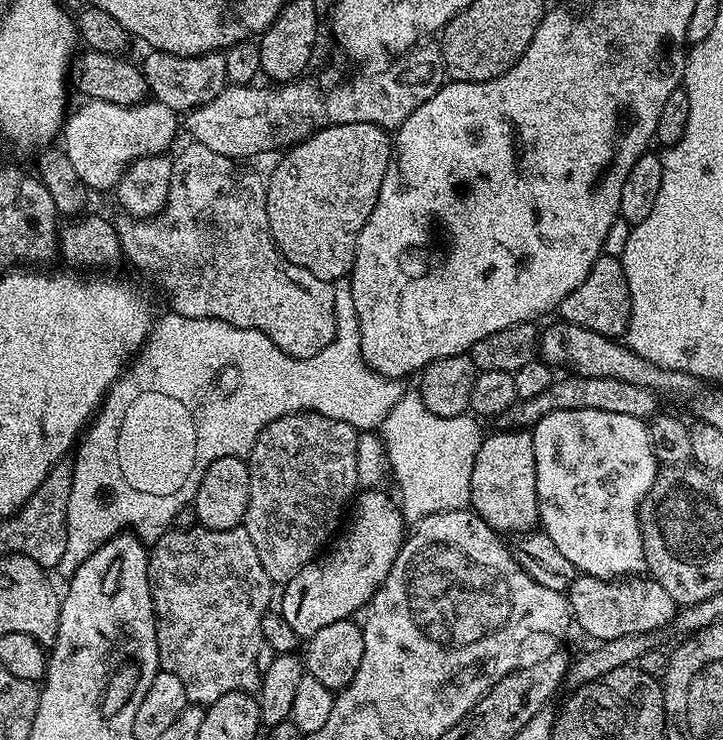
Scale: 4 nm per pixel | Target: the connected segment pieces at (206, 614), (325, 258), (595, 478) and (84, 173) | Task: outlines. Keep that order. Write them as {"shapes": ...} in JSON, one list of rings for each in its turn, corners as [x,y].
{"shapes":[[[[193,526],[163,532],[148,553],[148,581],[156,611],[156,641],[163,671],[179,678],[189,704],[207,706],[222,694],[255,693],[260,687],[258,650],[262,645],[262,618],[269,612],[272,579],[262,570],[258,550],[243,528],[210,530]]],[[[350,122],[349,124],[329,124],[321,127],[319,130],[313,131],[311,136],[291,145],[287,149],[288,153],[277,162],[272,177],[270,175],[267,177],[268,197],[266,198],[266,210],[268,211],[268,228],[272,232],[272,241],[276,243],[276,248],[290,263],[294,266],[302,266],[302,270],[310,270],[310,274],[314,274],[314,278],[322,278],[329,282],[345,279],[351,273],[356,261],[358,234],[362,234],[362,226],[366,226],[366,222],[378,202],[382,178],[386,174],[388,163],[392,161],[393,147],[393,137],[385,129],[378,127],[377,124]]],[[[587,408],[586,410],[554,410],[546,414],[537,424],[531,425],[534,442],[534,466],[536,467],[536,493],[538,494],[538,510],[540,511],[539,527],[558,546],[558,551],[575,566],[577,573],[602,578],[603,580],[619,580],[636,578],[645,571],[644,551],[642,550],[642,534],[640,533],[640,503],[654,486],[658,471],[658,461],[652,449],[652,439],[648,433],[648,424],[634,418],[630,414],[610,414],[610,410]]],[[[148,98],[138,104],[130,106],[118,106],[110,102],[98,102],[88,100],[77,110],[76,113],[69,115],[64,121],[62,129],[62,151],[66,158],[70,158],[78,178],[93,193],[104,192],[115,189],[116,183],[122,178],[122,174],[130,167],[134,160],[143,156],[159,156],[167,153],[168,147],[172,144],[172,139],[178,132],[178,116],[170,110],[170,106],[162,106],[156,100]]]]}

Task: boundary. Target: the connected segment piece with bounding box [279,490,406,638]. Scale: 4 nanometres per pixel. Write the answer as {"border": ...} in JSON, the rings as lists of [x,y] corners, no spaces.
{"border":[[[361,491],[355,497],[348,529],[341,531],[340,541],[338,536],[327,549],[328,556],[327,552],[317,556],[283,585],[279,613],[294,626],[294,634],[307,638],[330,622],[351,618],[359,607],[372,603],[372,596],[386,582],[386,574],[390,574],[390,566],[404,544],[406,521],[399,503],[382,491]]]}

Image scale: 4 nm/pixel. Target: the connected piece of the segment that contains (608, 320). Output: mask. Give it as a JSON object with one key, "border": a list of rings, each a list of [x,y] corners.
{"border":[[[602,254],[590,266],[590,274],[561,302],[558,316],[565,324],[577,324],[586,330],[594,330],[603,336],[620,338],[628,331],[630,322],[630,286],[626,286],[626,274],[619,255]]]}

